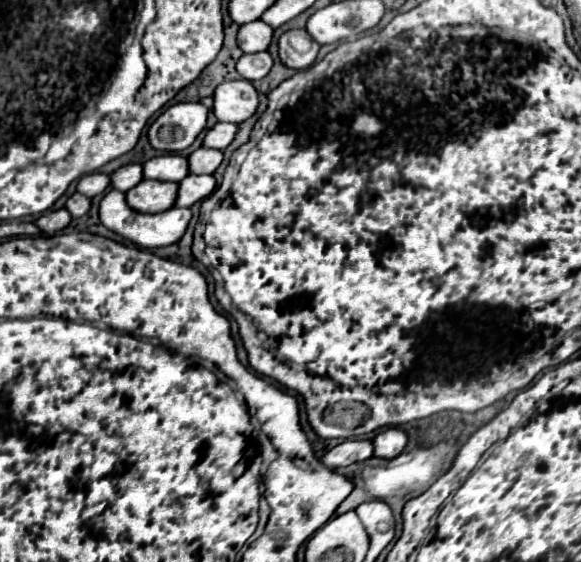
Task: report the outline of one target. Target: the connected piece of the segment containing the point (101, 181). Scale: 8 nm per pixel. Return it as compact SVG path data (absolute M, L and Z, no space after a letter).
M90 173L90 175L84 175L78 181L78 193L86 195L86 197L94 197L94 195L102 193L108 185L110 185L110 175L106 175L106 173Z

